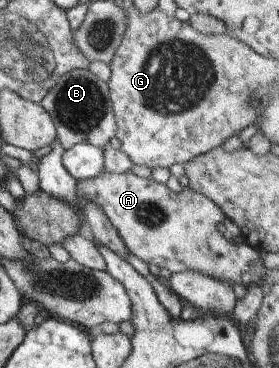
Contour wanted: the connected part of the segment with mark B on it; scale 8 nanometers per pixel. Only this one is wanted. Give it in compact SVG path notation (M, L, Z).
M76 69L63 74L39 104L51 117L55 125L55 138L64 149L84 142L102 149L115 136L116 125L107 84L88 69Z

